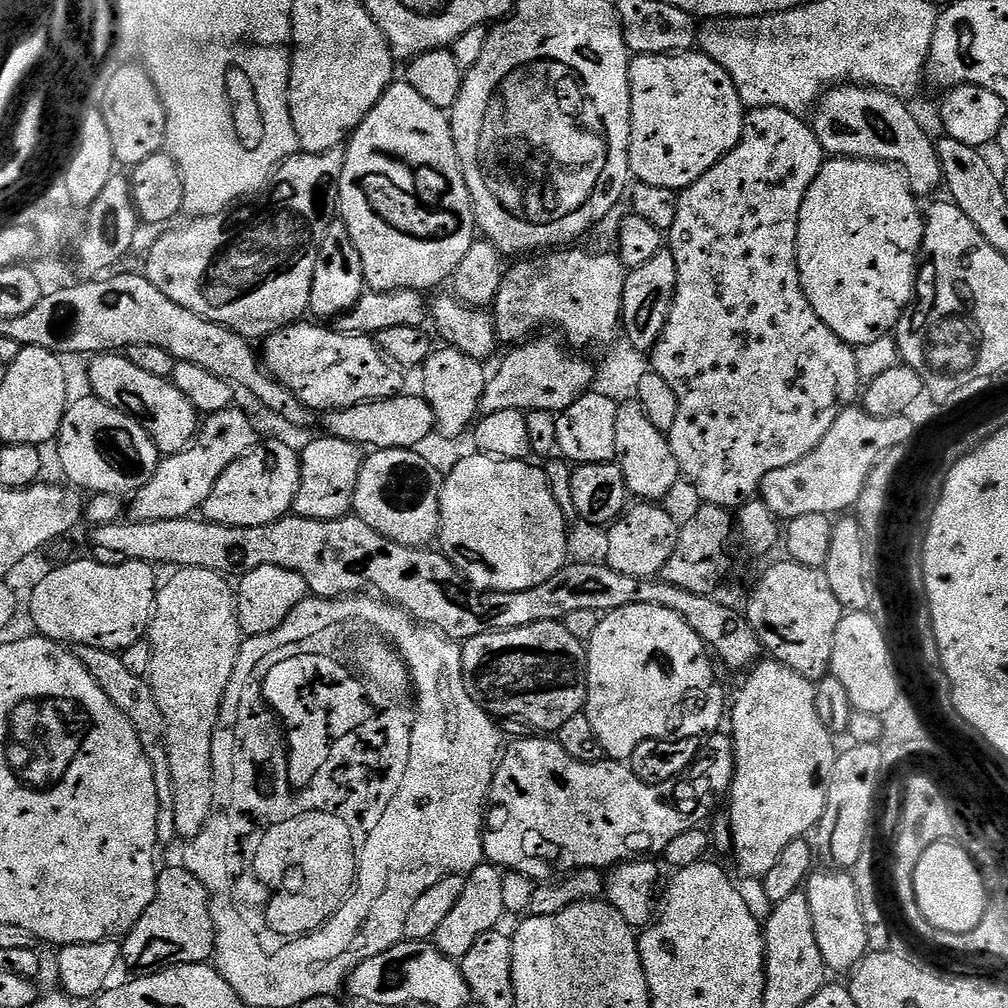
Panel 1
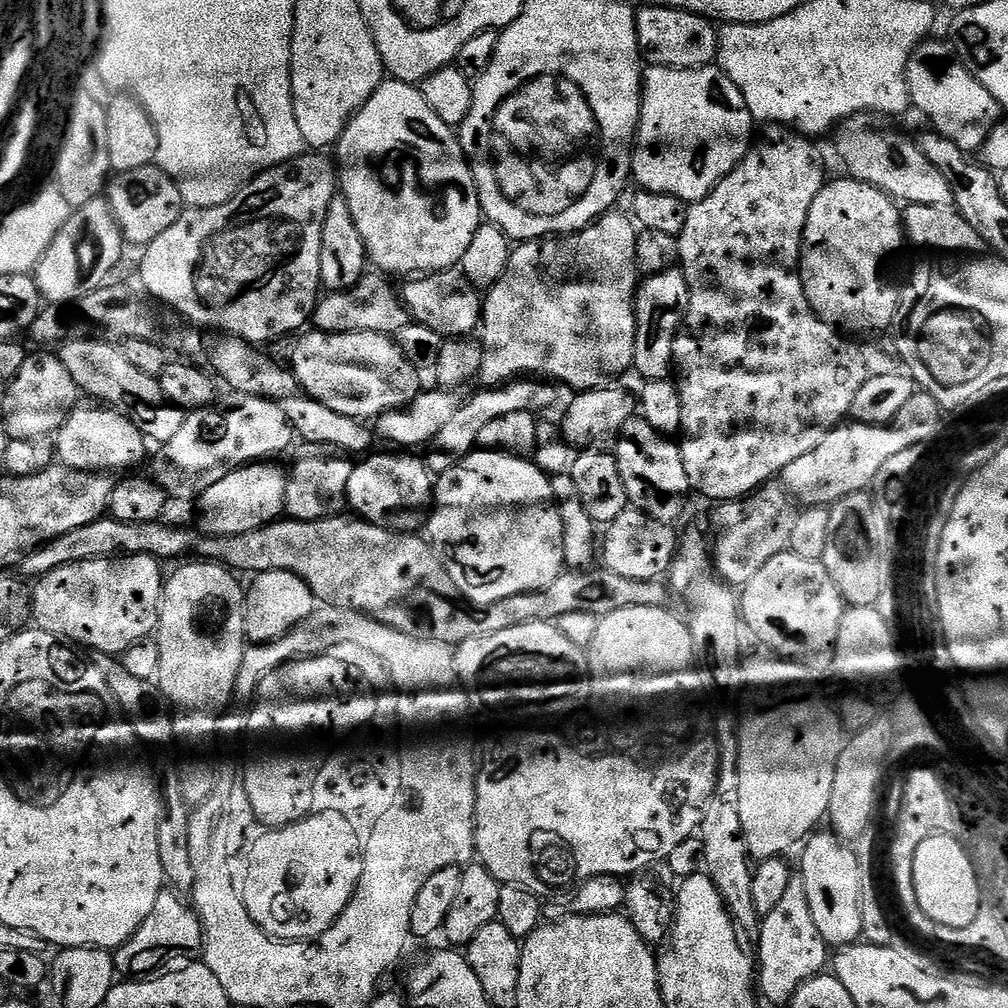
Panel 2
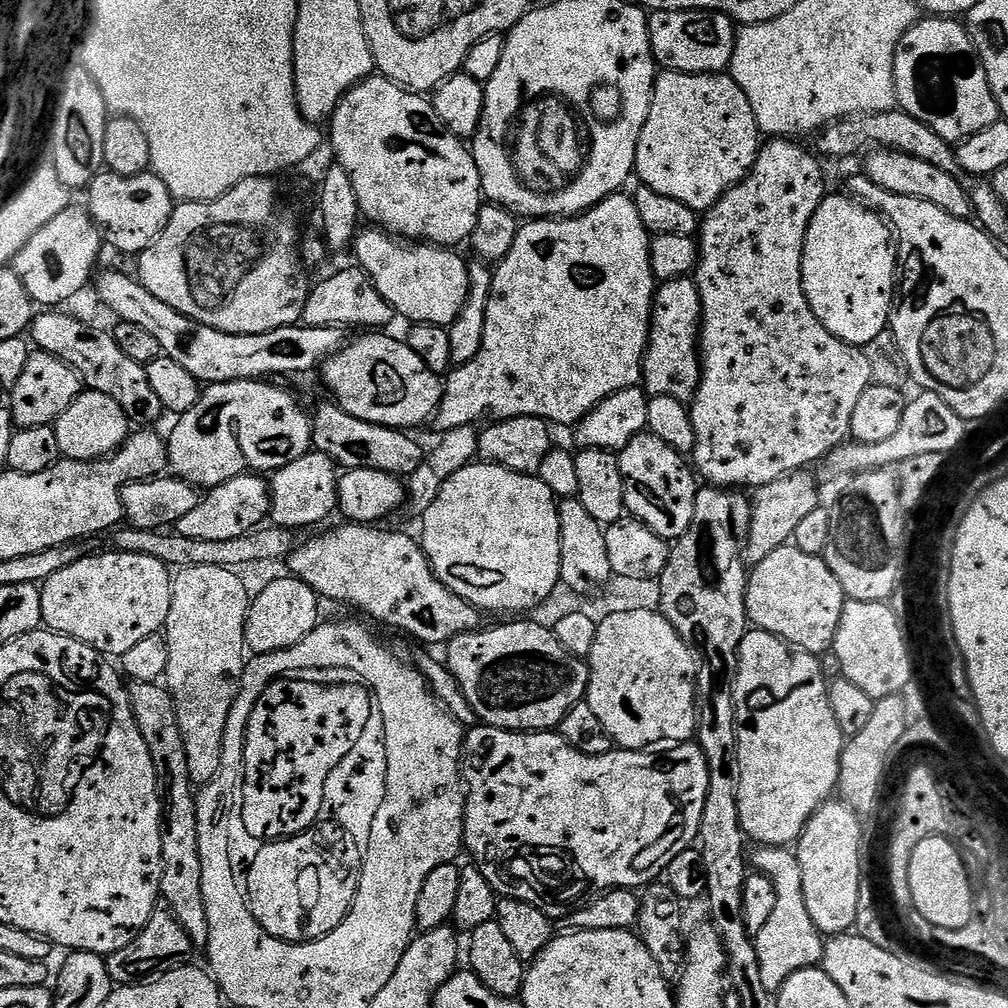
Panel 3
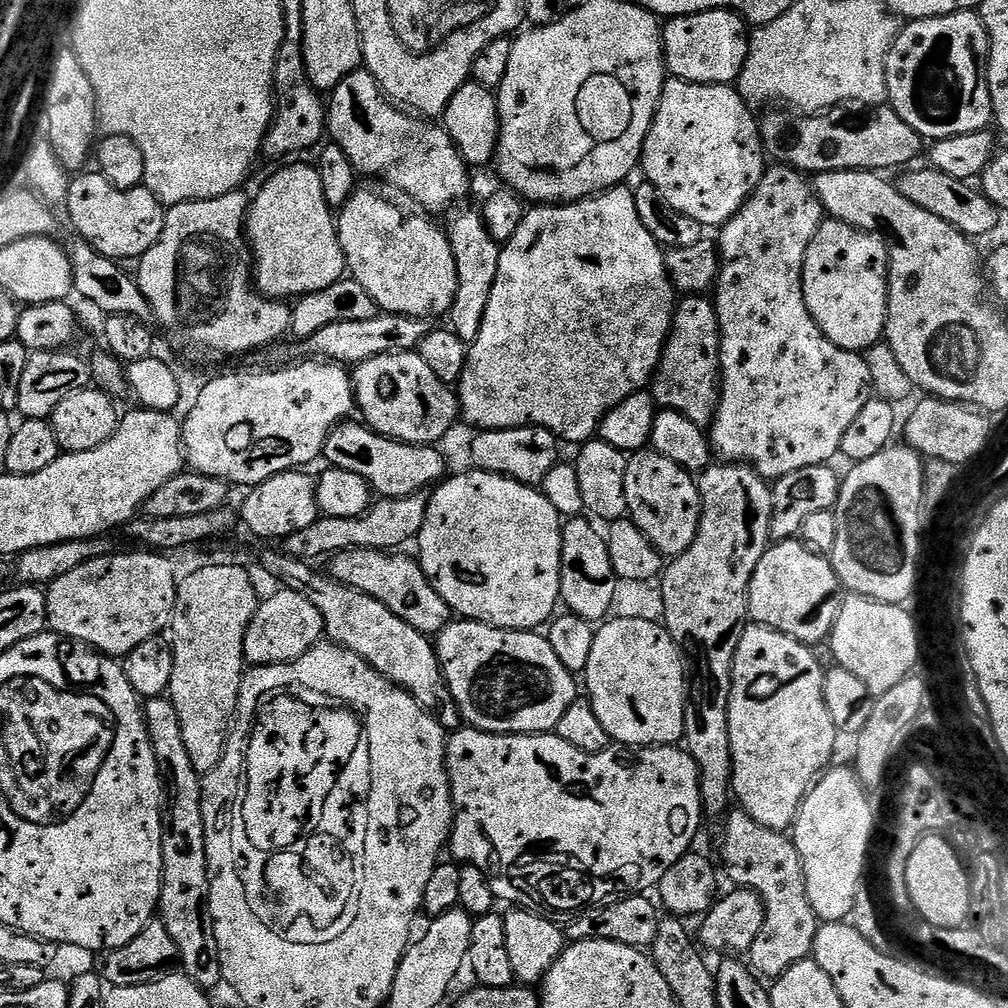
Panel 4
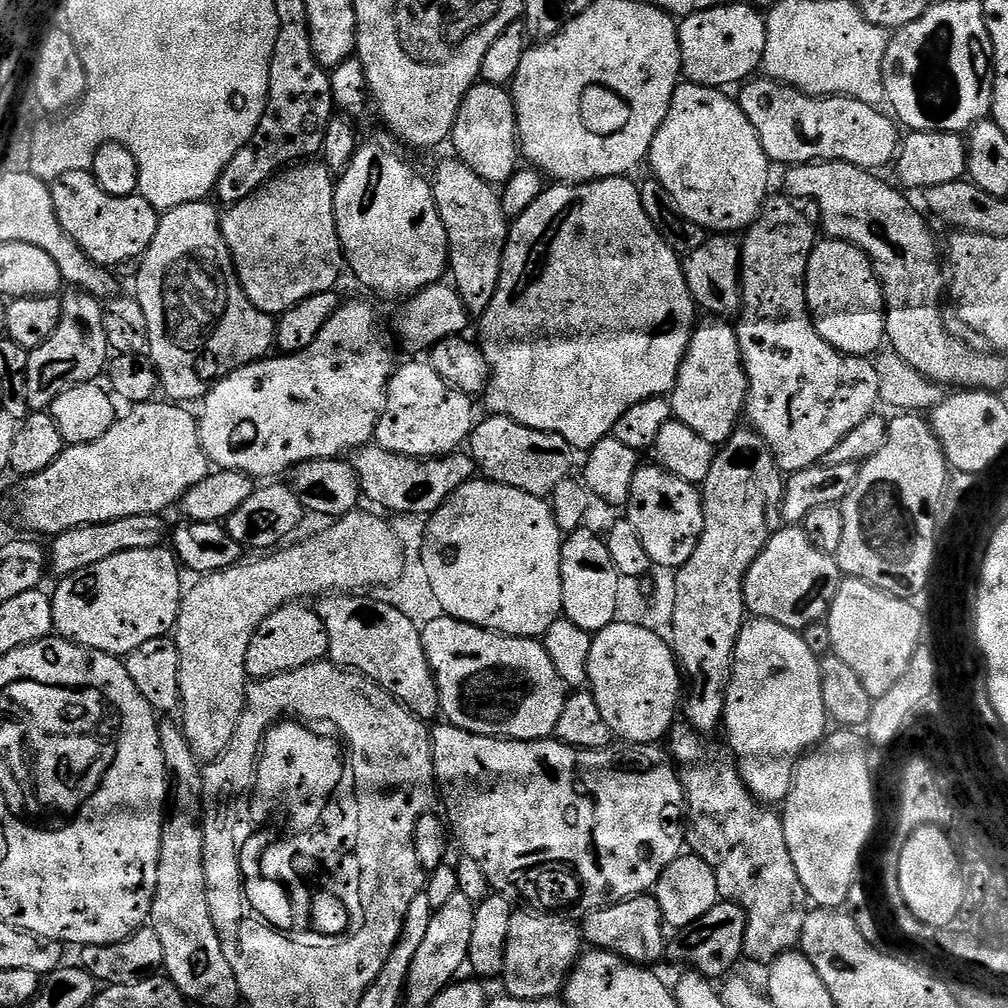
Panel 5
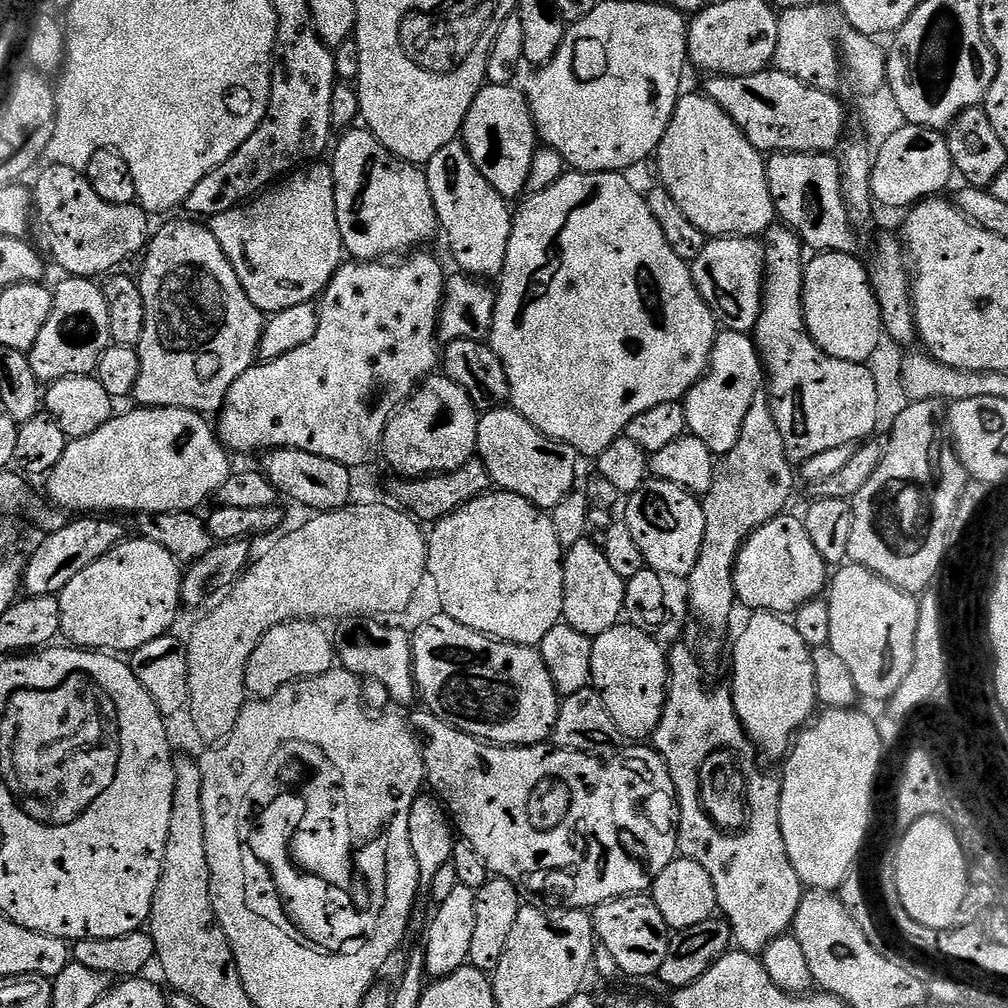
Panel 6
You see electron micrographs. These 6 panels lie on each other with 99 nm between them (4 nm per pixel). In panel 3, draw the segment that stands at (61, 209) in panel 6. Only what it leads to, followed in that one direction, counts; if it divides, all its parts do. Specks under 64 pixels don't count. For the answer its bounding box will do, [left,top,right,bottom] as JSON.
[86,170,174,252]

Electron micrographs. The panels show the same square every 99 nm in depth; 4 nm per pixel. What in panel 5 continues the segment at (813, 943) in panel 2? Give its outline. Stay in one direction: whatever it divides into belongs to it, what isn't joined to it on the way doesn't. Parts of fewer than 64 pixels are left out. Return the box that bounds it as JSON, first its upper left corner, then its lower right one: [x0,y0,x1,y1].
[670,722,809,966]

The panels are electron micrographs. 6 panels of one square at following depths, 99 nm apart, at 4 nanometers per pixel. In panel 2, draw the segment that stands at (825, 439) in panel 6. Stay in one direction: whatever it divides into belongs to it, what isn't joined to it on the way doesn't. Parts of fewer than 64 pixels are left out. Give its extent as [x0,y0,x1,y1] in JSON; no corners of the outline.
[672,126,869,502]

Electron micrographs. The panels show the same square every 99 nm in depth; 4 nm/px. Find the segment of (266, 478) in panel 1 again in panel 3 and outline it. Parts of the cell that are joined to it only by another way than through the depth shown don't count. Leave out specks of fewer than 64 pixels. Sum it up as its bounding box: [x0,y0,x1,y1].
[174,474,271,542]

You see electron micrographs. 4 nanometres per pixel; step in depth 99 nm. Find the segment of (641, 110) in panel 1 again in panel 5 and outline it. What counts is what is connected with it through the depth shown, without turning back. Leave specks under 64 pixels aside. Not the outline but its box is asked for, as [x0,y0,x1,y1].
[647,84,770,234]

